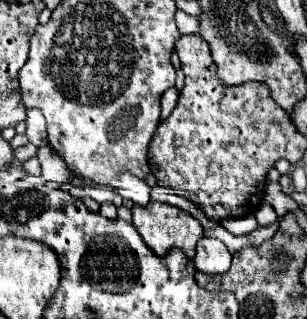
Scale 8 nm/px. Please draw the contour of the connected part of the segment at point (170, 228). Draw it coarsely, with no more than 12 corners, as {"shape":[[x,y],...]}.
{"shape":[[151,200],[133,206],[143,242],[187,258],[203,226],[187,212]]}

